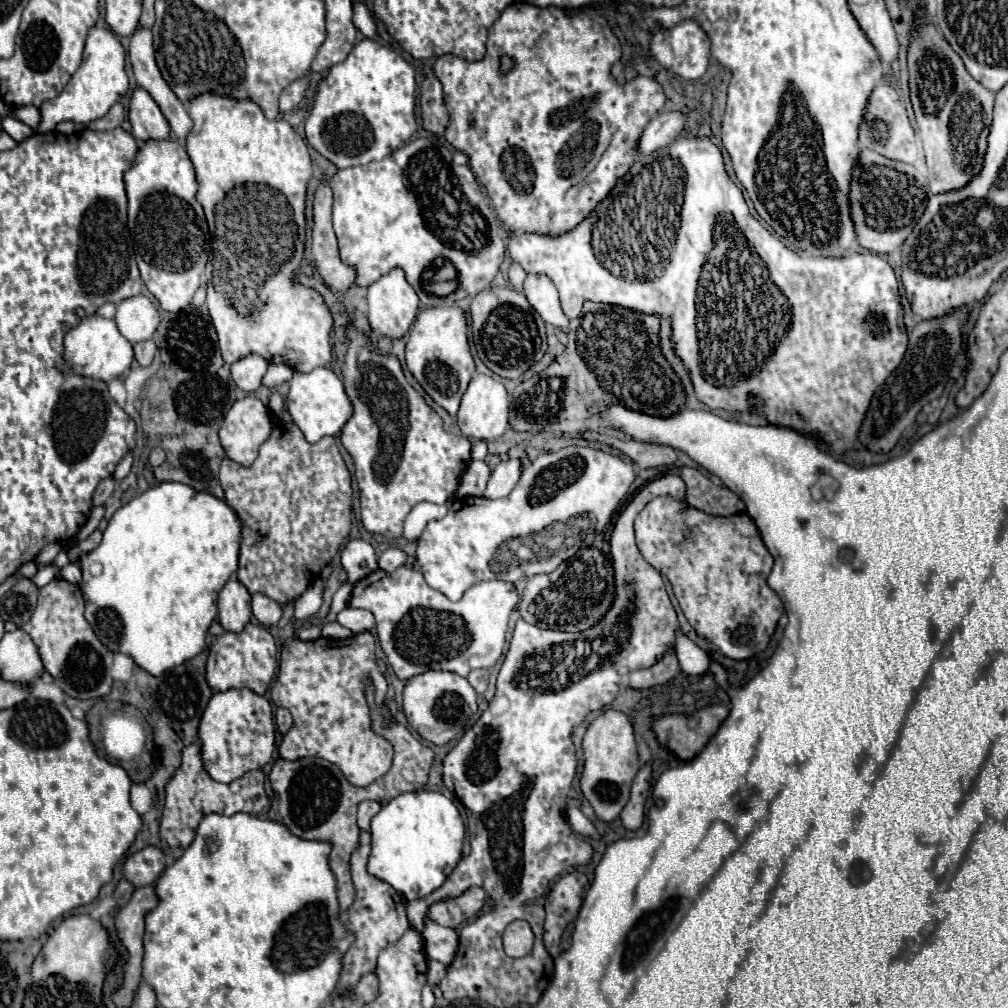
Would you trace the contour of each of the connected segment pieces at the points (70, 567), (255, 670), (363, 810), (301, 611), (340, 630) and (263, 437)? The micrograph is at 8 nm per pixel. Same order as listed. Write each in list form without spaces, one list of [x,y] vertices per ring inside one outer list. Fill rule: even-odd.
[[[66,564],[62,570],[60,570],[60,576],[72,584],[78,584],[80,578],[82,578],[82,572],[80,572],[80,566],[78,564]]]
[[[250,622],[240,634],[224,632],[222,636],[212,638],[208,660],[206,660],[206,682],[210,684],[214,692],[226,692],[230,688],[250,688],[256,694],[264,694],[270,680],[274,678],[274,672],[276,672],[276,644],[274,644],[272,634],[264,626]]]
[[[364,800],[358,806],[358,826],[362,830],[370,830],[370,820],[380,812],[380,804],[374,800]]]
[[[318,578],[294,604],[294,618],[308,618],[312,614],[318,612],[320,604],[322,604],[322,586],[324,586],[324,580]]]
[[[330,622],[322,628],[322,636],[326,636],[326,638],[350,638],[352,632],[348,628],[340,626],[338,622]]]
[[[254,396],[238,400],[227,412],[220,427],[220,444],[226,456],[244,468],[258,458],[258,448],[270,438],[272,424],[268,408]]]

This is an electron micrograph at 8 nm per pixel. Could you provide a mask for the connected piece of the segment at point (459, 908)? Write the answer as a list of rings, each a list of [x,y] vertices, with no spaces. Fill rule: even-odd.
[[[470,888],[458,898],[450,898],[430,906],[430,920],[440,926],[460,930],[468,920],[472,920],[484,906],[486,892],[482,888]]]

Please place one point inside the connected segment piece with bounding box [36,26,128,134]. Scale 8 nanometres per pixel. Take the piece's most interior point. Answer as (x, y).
(100, 81)

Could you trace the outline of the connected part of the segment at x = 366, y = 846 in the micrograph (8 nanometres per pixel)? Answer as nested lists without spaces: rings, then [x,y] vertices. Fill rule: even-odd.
[[[362,832],[360,846],[354,850],[354,856],[350,858],[350,876],[352,876],[352,884],[356,890],[356,898],[354,898],[354,904],[348,908],[348,918],[344,920],[346,930],[352,932],[356,940],[350,944],[350,948],[342,956],[342,970],[340,970],[340,978],[338,978],[332,998],[352,996],[352,988],[356,988],[358,980],[376,970],[378,954],[390,944],[396,944],[404,936],[404,932],[410,928],[410,922],[406,918],[404,896],[398,894],[390,884],[368,874],[366,870],[368,854],[370,854],[370,834]]]

